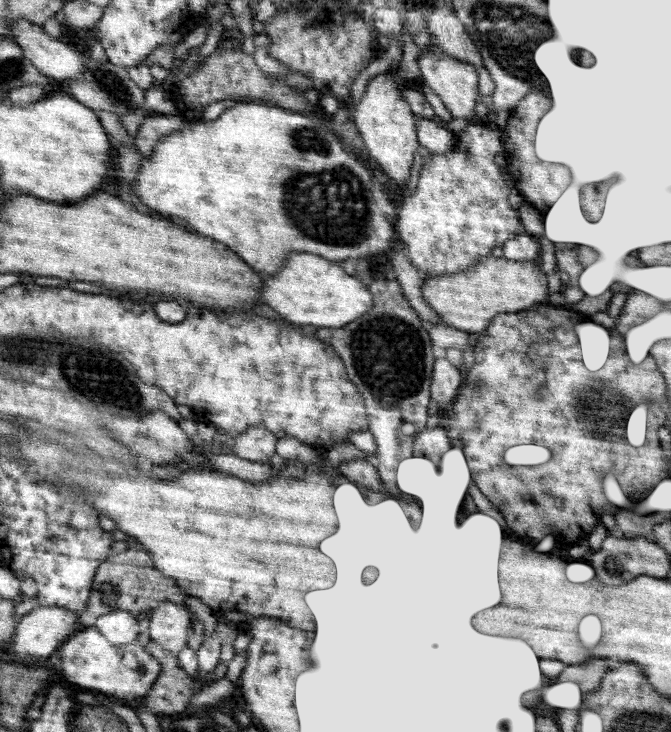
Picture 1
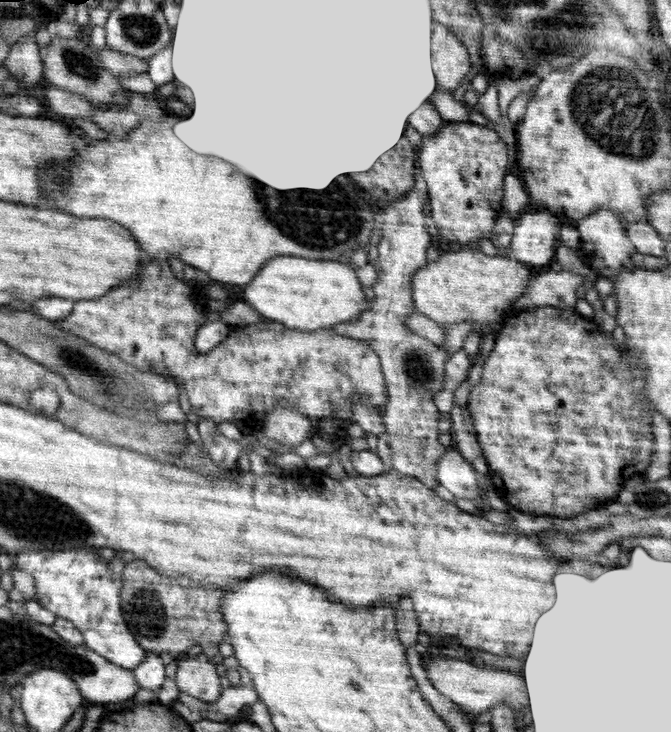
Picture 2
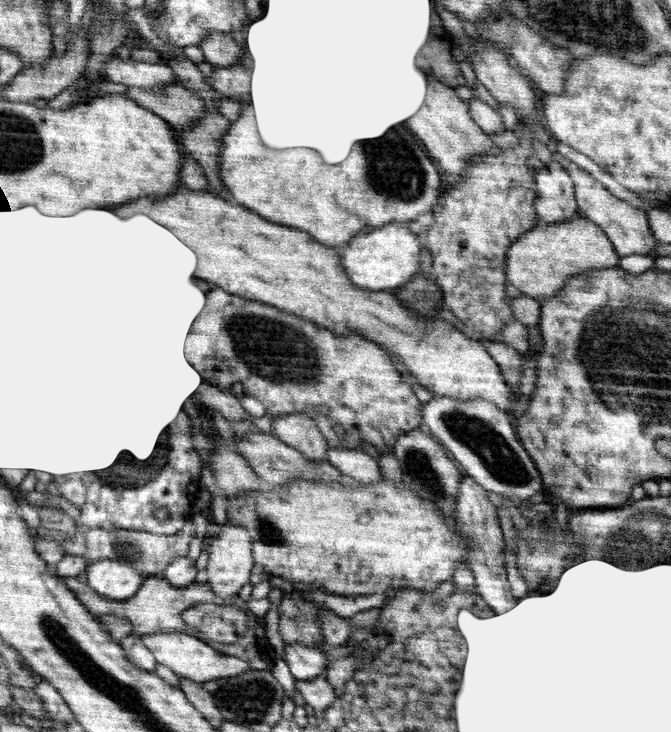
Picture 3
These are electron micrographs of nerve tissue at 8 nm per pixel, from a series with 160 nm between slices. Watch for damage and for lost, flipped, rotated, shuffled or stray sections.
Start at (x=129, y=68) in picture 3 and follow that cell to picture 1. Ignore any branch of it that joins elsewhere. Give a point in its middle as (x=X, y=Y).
(x=59, y=61)

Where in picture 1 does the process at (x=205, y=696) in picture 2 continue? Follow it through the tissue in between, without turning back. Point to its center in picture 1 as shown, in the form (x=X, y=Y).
(x=169, y=624)

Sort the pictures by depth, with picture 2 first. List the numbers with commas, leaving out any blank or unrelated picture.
2, 1, 3

